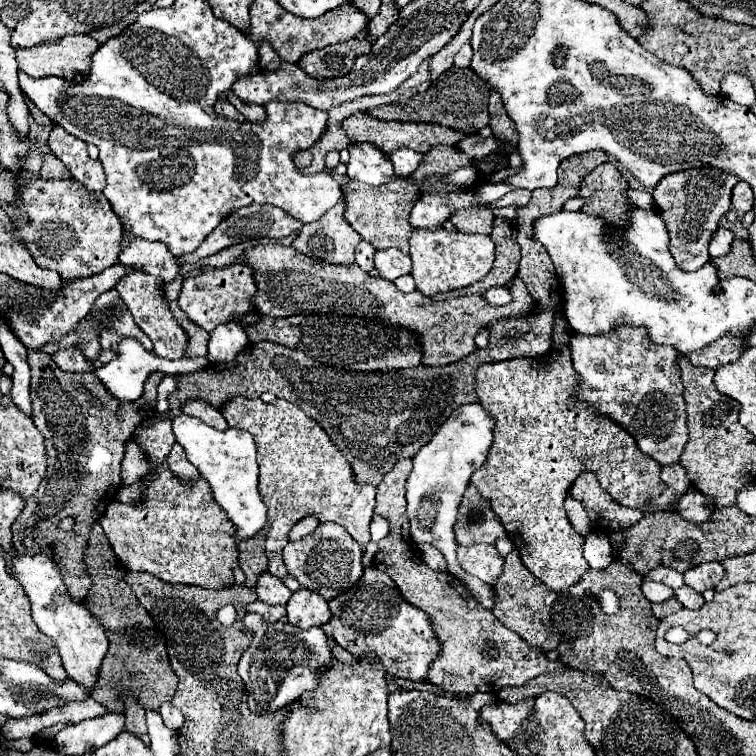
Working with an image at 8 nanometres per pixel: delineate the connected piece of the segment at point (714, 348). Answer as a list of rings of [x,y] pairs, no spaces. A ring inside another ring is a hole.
[[[723,336],[723,340],[715,340],[715,344],[709,344],[703,348],[703,352],[691,352],[687,356],[691,364],[695,366],[707,366],[707,368],[721,368],[725,364],[735,362],[743,352],[743,336]]]

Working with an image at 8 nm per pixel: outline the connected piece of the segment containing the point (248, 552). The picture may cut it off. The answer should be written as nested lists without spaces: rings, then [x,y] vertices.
[[[265,526],[259,534],[255,534],[253,538],[245,540],[245,542],[239,546],[239,550],[241,550],[239,562],[241,562],[241,570],[243,570],[245,576],[247,576],[247,586],[249,586],[249,588],[255,588],[259,574],[267,570],[265,534],[267,534],[267,526]]]

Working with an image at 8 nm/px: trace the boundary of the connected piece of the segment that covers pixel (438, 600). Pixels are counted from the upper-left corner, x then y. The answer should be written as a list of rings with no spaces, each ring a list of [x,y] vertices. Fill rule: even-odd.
[[[401,458],[377,486],[375,514],[389,520],[389,534],[377,542],[379,550],[373,558],[373,566],[389,574],[409,604],[431,616],[431,626],[441,650],[431,662],[425,682],[437,684],[449,692],[475,694],[491,690],[497,692],[501,686],[521,686],[539,674],[563,670],[565,664],[549,662],[545,654],[531,656],[531,652],[527,652],[527,642],[521,640],[517,632],[505,628],[491,610],[485,610],[455,576],[431,570],[421,560],[419,550],[411,542],[409,518],[405,514],[405,480],[409,472],[411,458]]]

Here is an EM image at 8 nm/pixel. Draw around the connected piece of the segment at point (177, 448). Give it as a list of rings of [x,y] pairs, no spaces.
[[[175,444],[175,446],[173,446],[171,454],[165,458],[165,464],[167,464],[167,468],[171,470],[171,474],[173,474],[175,478],[179,478],[179,480],[195,482],[195,480],[201,478],[201,476],[199,476],[199,470],[187,460],[185,448],[183,448],[181,444]]]

